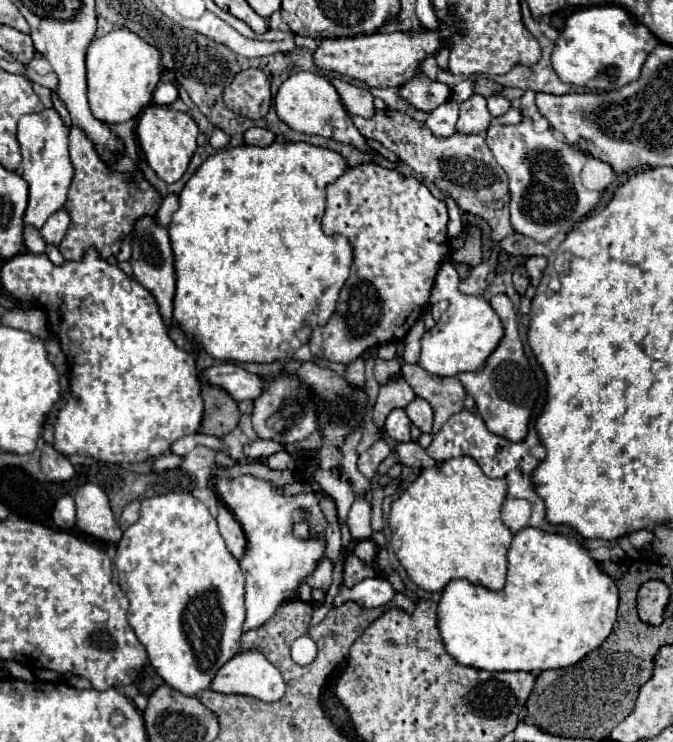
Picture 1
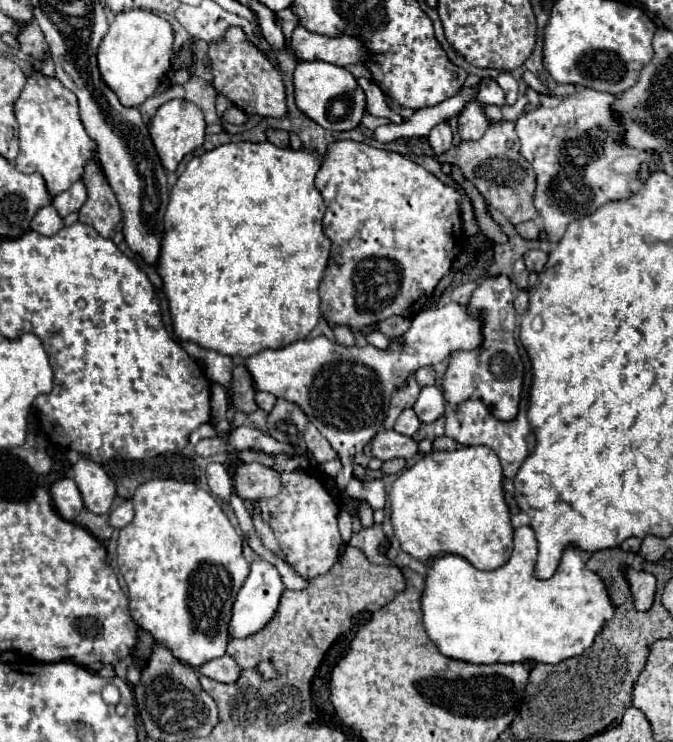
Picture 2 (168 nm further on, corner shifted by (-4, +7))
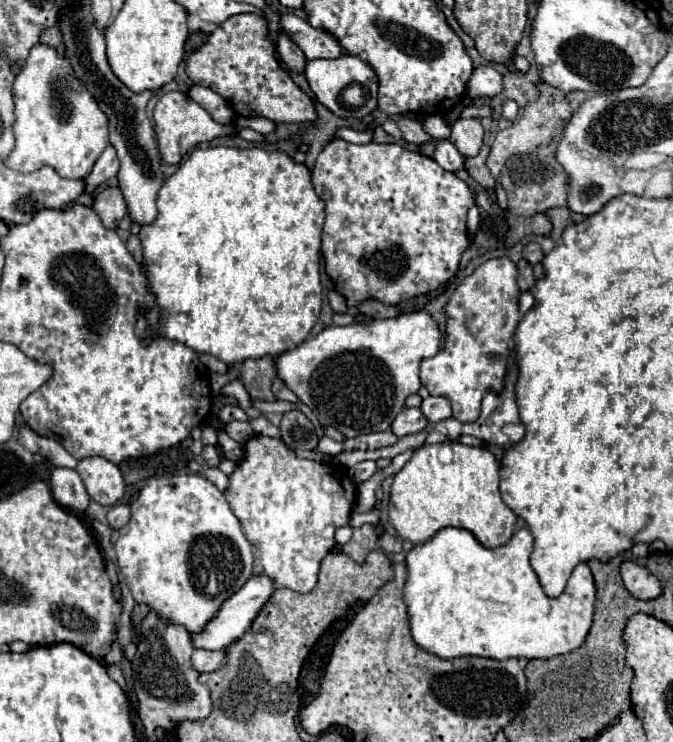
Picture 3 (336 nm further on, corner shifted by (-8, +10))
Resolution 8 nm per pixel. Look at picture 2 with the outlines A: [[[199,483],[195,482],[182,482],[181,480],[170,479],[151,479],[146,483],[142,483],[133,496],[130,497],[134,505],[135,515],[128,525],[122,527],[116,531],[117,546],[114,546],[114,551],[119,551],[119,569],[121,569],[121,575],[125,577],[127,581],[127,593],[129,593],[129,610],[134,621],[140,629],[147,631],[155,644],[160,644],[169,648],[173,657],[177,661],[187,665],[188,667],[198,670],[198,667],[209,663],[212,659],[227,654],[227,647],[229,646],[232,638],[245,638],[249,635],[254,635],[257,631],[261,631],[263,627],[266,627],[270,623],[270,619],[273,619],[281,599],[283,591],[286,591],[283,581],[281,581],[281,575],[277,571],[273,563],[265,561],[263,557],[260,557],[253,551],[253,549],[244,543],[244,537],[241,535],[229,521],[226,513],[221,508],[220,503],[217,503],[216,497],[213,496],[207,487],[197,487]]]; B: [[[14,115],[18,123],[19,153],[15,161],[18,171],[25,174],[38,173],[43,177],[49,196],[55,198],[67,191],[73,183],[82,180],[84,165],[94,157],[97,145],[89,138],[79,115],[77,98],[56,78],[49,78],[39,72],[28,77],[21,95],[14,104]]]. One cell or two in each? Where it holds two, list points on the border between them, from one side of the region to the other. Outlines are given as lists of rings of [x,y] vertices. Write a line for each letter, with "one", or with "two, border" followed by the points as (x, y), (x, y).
A: two, border (244, 543), (241, 552), (249, 569), (232, 604), (228, 626), (232, 637)
B: one

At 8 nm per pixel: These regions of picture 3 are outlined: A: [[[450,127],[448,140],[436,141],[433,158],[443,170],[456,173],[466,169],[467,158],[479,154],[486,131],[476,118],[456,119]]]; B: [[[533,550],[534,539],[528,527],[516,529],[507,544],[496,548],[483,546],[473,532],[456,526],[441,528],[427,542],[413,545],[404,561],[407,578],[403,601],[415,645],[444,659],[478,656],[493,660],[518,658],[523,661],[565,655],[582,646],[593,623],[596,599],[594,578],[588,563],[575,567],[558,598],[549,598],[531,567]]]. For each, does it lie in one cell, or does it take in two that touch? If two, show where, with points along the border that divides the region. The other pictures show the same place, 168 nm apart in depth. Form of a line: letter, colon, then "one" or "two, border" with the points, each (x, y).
A: two, border (448, 138), (456, 148), (466, 158)
B: one

